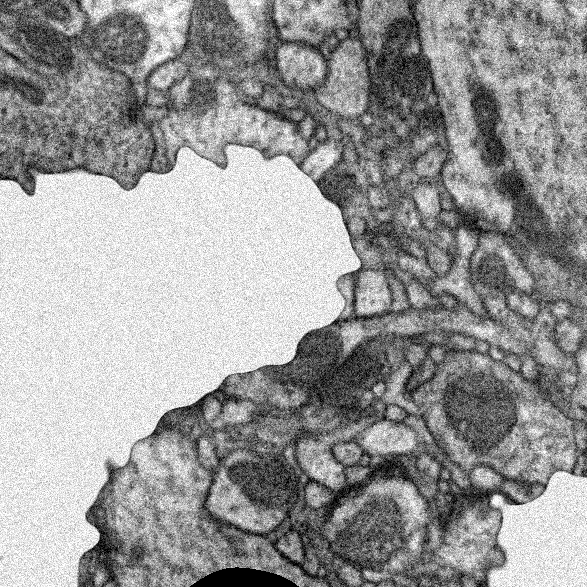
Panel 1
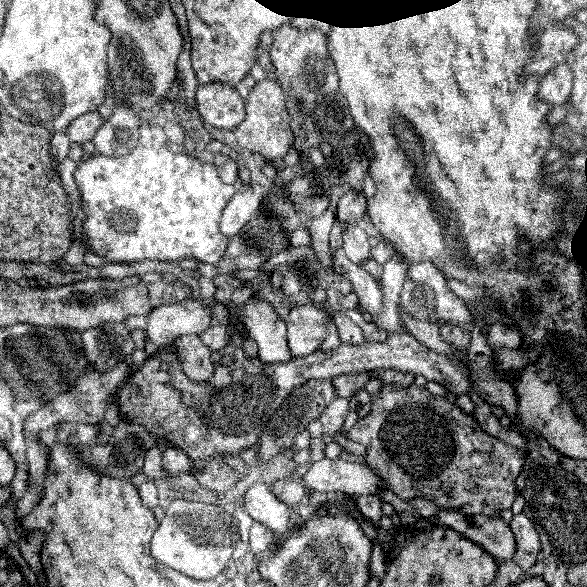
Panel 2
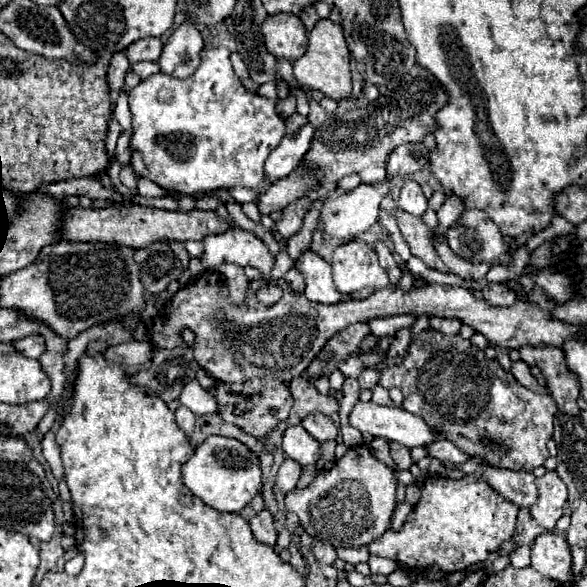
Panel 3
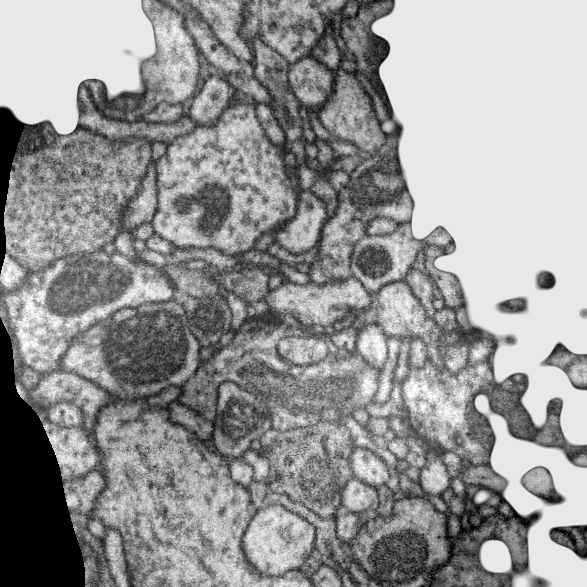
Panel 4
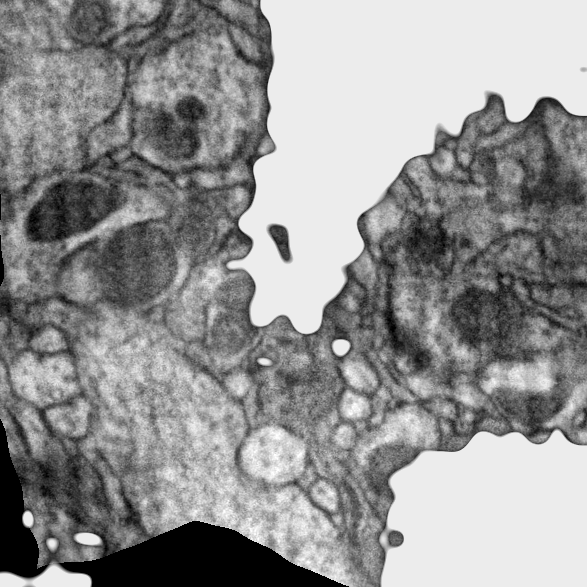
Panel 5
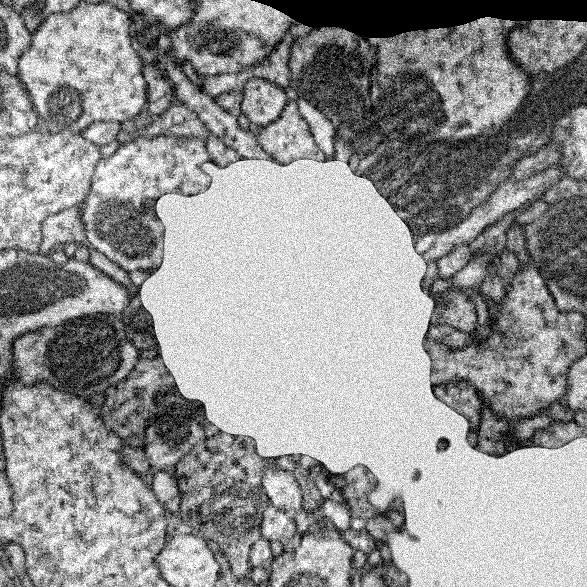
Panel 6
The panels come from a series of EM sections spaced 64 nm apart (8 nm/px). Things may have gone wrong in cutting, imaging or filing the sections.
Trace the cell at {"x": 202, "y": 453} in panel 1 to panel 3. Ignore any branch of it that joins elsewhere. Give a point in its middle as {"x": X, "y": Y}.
{"x": 185, "y": 418}

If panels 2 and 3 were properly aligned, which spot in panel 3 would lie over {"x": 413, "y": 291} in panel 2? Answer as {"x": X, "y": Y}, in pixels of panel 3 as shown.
{"x": 461, "y": 242}

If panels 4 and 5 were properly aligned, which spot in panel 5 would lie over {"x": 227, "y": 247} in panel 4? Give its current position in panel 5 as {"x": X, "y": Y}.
{"x": 208, "y": 165}

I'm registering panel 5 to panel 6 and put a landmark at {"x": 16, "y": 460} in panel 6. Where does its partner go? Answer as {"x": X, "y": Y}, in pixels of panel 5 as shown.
{"x": 90, "y": 377}

